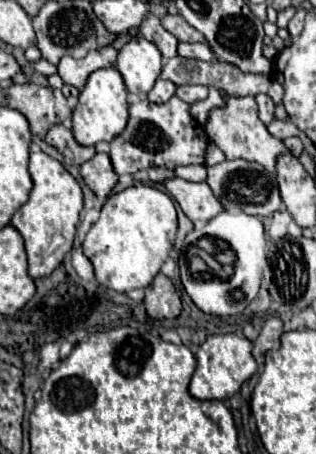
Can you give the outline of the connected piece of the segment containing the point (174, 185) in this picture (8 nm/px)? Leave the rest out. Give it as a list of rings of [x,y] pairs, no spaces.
[[[173,178],[173,180],[167,180],[165,186],[171,192],[171,196],[177,200],[177,204],[181,206],[185,216],[193,222],[211,220],[219,212],[225,210],[221,206],[221,202],[217,202],[217,196],[213,194],[213,190],[209,190],[209,186],[205,182],[193,184],[193,182],[187,182],[181,178]]]

